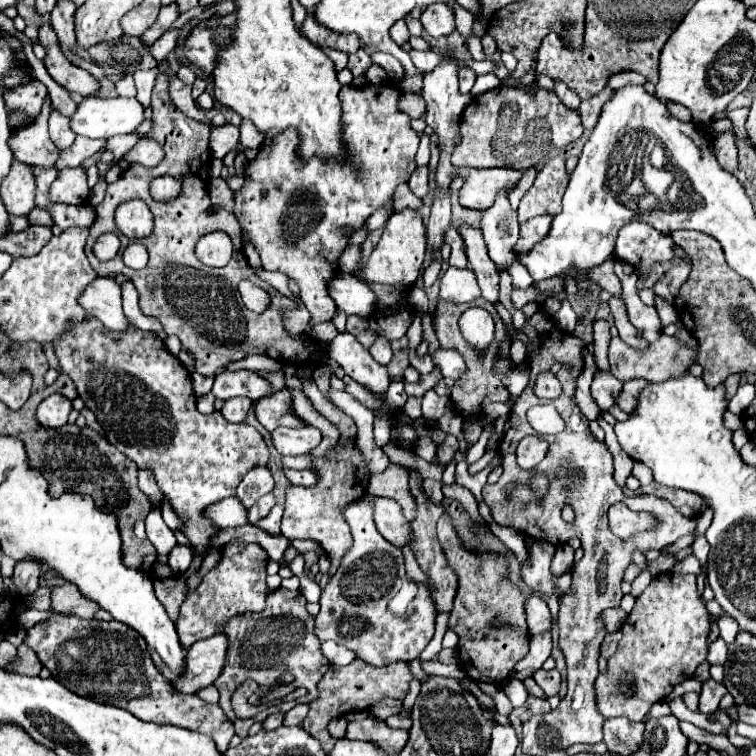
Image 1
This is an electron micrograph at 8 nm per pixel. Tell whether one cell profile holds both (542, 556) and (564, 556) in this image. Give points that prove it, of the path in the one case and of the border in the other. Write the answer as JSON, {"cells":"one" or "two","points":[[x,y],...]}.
{"cells":"two","points":[[557,547],[554,558],[551,562],[551,572],[553,572],[553,575],[557,577],[560,577],[562,574],[565,573],[570,573]]}

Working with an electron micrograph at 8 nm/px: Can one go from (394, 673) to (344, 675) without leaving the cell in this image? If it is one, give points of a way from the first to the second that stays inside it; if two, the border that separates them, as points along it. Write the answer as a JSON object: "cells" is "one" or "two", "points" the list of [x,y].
{"cells":"one","points":[[369,675]]}

